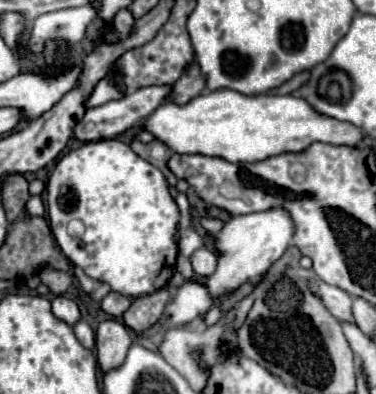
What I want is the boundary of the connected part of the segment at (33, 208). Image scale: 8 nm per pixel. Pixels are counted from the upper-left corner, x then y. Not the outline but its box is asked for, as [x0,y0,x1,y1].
[25,195,45,217]

